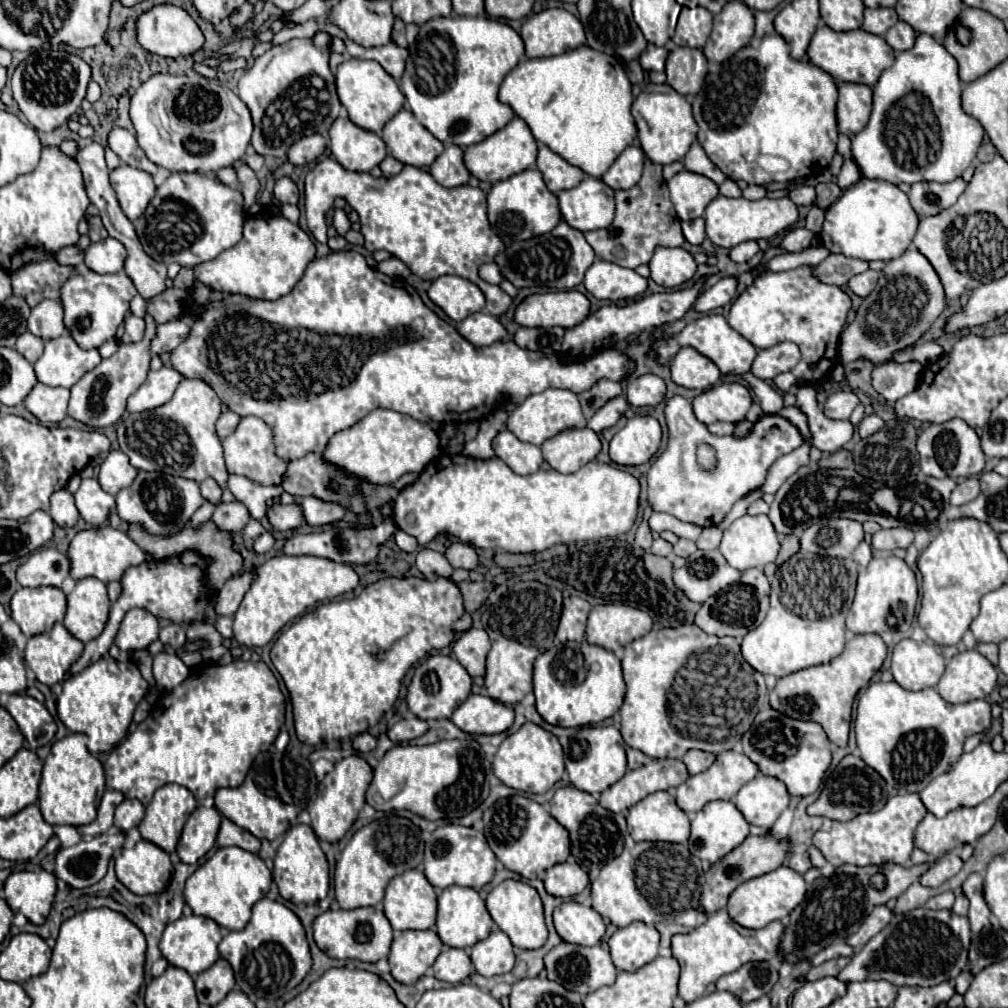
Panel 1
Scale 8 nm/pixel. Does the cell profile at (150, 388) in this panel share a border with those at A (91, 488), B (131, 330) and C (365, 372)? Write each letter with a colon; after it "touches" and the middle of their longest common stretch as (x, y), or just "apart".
A: apart
B: apart
C: touches (177, 371)

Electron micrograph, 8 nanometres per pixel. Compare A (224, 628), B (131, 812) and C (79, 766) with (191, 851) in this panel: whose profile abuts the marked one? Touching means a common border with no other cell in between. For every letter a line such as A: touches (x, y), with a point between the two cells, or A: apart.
A: apart
B: apart
C: apart

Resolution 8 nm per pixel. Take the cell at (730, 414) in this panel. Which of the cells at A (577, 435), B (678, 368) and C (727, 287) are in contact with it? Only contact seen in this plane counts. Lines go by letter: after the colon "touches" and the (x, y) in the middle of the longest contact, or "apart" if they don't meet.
A: apart
B: touches (709, 388)
C: apart

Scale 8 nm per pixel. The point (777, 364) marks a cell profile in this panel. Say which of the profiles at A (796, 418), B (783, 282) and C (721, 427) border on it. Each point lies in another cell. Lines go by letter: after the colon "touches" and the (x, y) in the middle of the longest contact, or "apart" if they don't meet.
A: apart
B: touches (781, 342)
C: apart

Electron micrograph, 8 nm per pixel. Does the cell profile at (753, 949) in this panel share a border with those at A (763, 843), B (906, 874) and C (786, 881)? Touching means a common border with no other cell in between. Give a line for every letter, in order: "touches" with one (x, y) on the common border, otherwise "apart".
A: touches (716, 910)
B: touches (782, 938)
C: touches (748, 927)

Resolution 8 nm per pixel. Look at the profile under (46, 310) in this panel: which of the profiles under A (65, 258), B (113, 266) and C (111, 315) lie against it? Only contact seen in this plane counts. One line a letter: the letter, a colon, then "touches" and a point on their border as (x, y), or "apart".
A: apart
B: apart
C: touches (63, 316)

